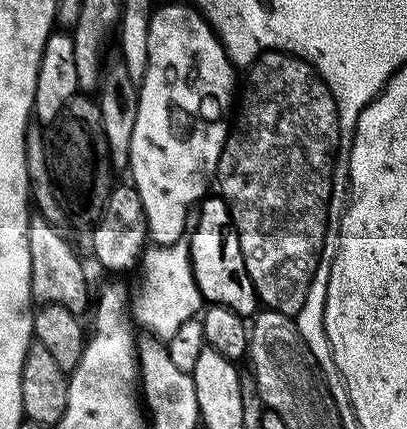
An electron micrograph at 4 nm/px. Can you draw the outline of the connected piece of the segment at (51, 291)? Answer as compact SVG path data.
M40 214L30 215L27 230L27 246L31 250L31 294L38 305L58 304L67 310L85 314L91 308L89 284L85 281L85 268L77 252L49 225L50 221Z

